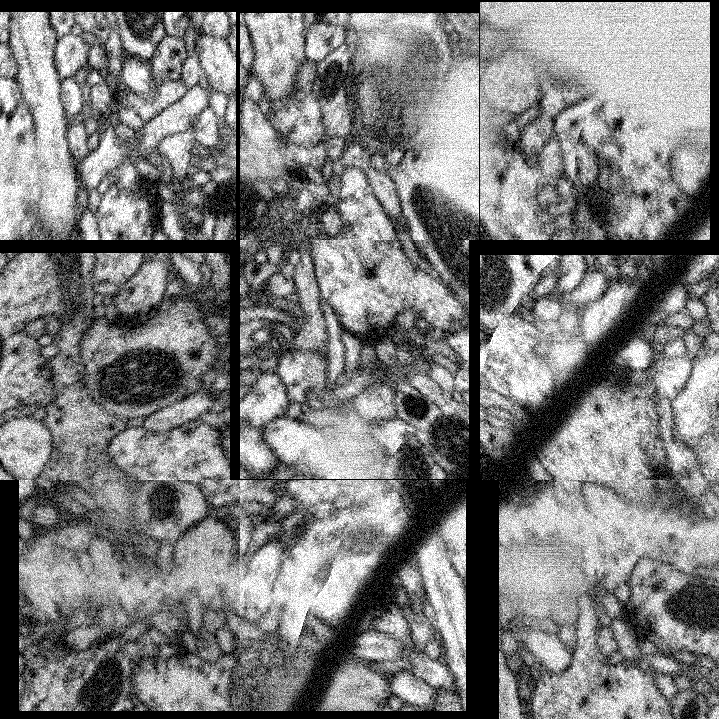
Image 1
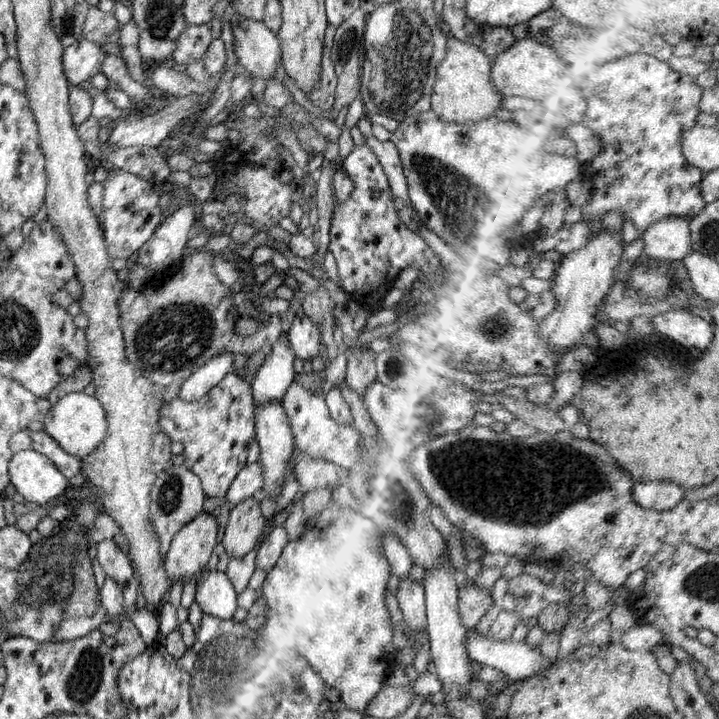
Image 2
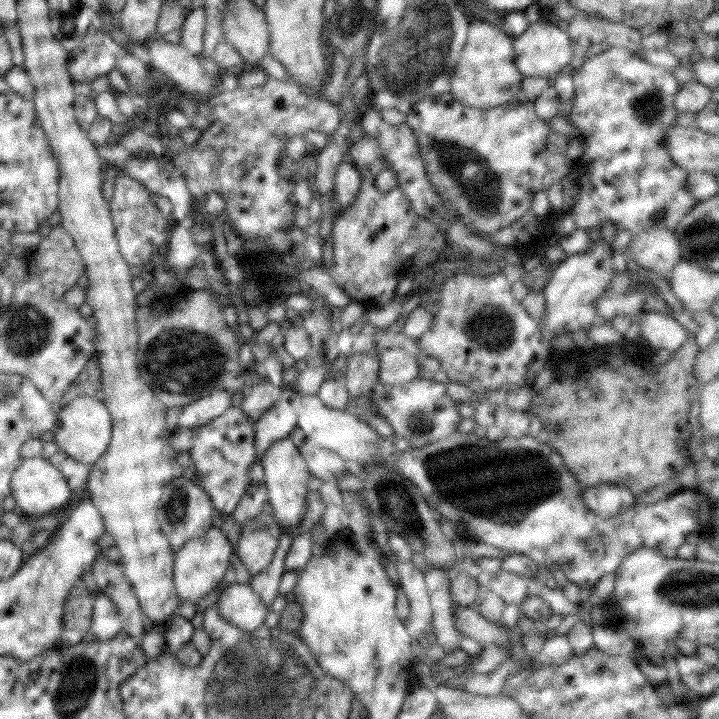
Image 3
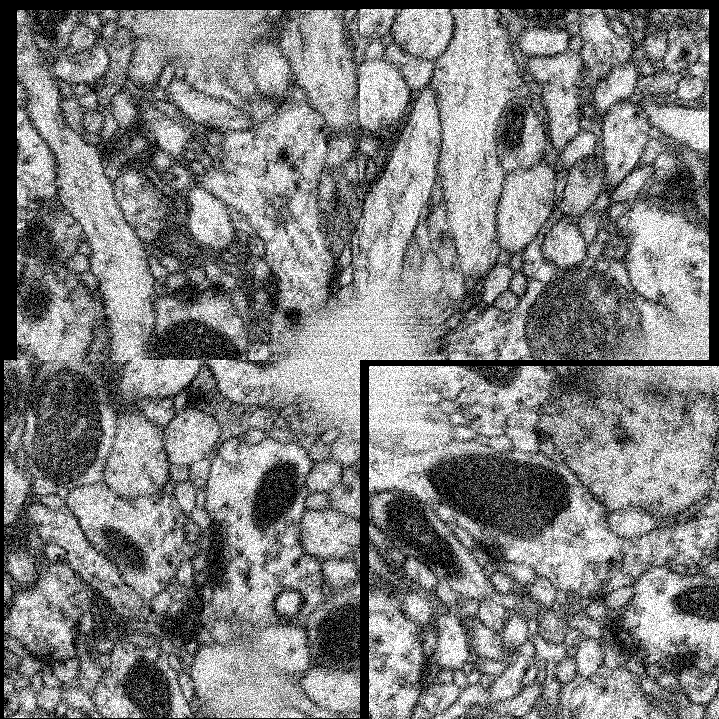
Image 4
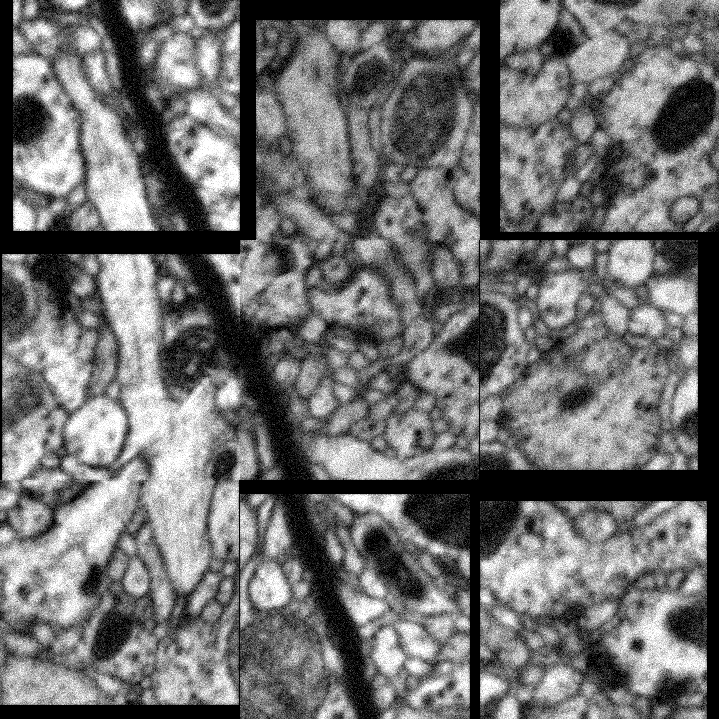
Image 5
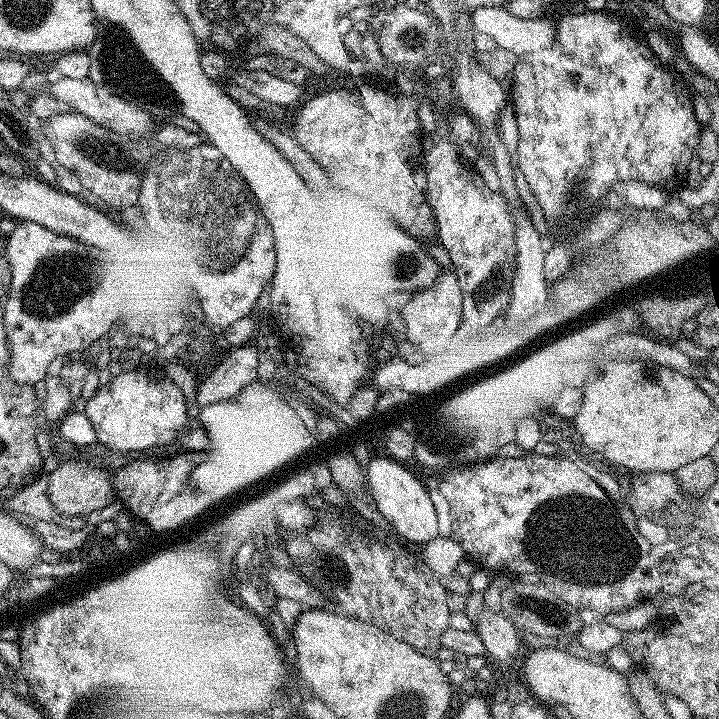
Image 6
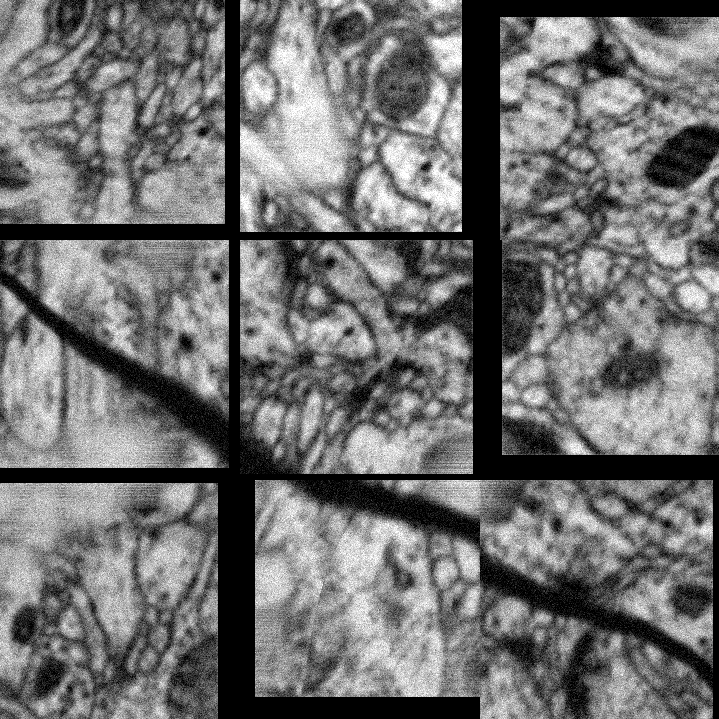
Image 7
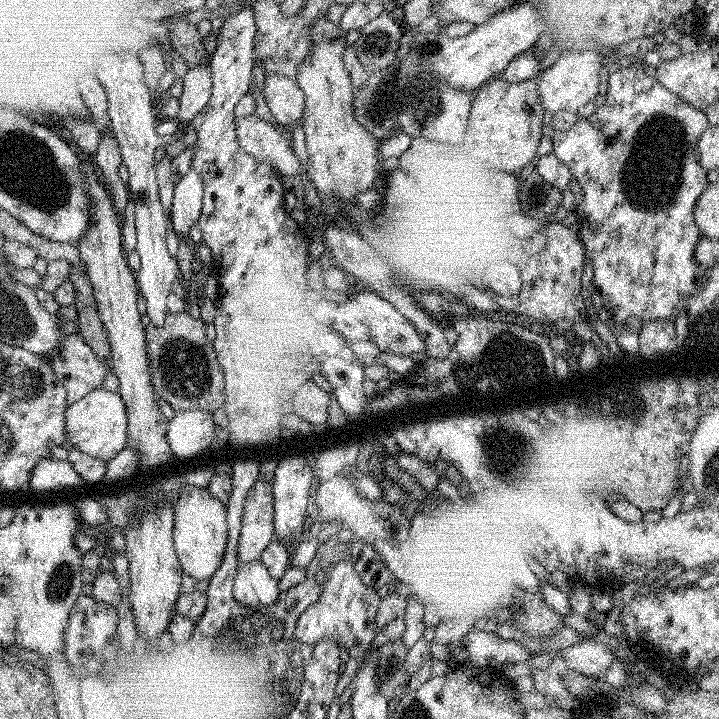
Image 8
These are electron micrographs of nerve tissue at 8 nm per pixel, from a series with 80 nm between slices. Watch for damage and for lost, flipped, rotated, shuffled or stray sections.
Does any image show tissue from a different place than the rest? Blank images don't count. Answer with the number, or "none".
6

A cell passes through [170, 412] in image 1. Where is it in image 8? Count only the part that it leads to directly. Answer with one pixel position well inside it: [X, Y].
[189, 431]

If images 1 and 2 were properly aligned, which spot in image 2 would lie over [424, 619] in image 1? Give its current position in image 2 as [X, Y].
[423, 674]

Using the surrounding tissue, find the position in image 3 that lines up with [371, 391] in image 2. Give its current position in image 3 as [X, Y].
[372, 386]

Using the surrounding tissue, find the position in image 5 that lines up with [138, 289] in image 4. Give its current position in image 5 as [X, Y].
[142, 306]

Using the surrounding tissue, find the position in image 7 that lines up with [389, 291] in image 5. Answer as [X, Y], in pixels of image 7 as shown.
[360, 310]

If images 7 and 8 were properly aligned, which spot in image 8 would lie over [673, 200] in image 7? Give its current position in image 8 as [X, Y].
[654, 228]

